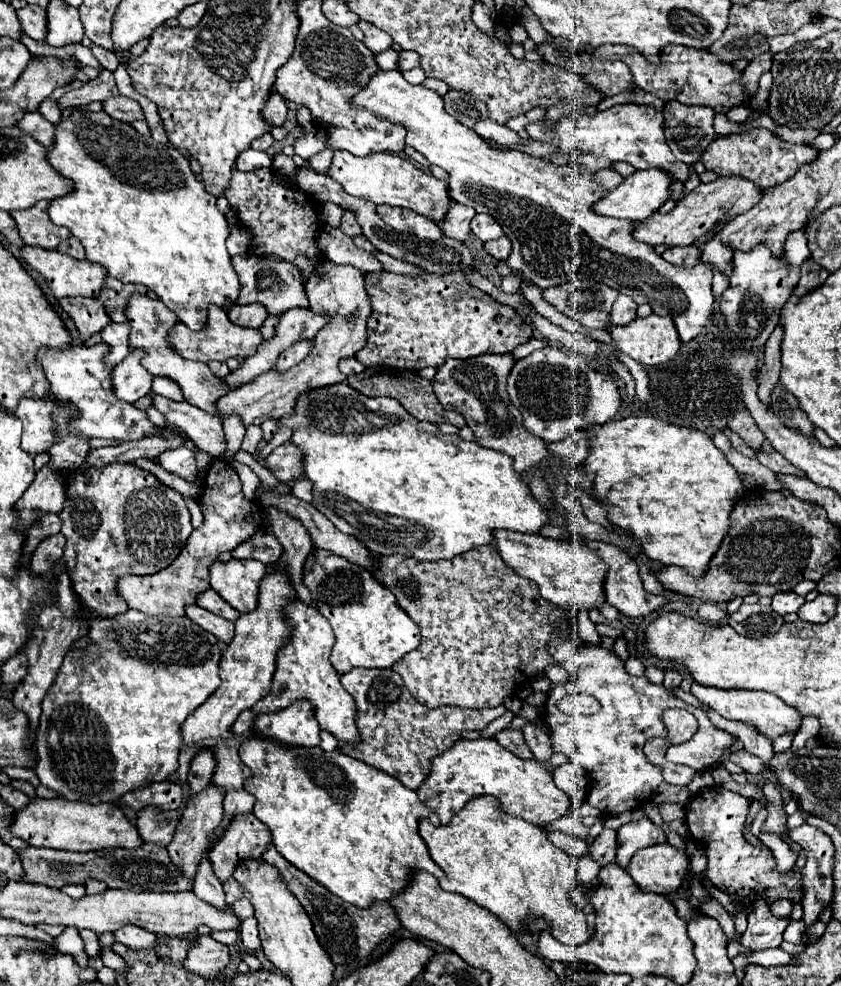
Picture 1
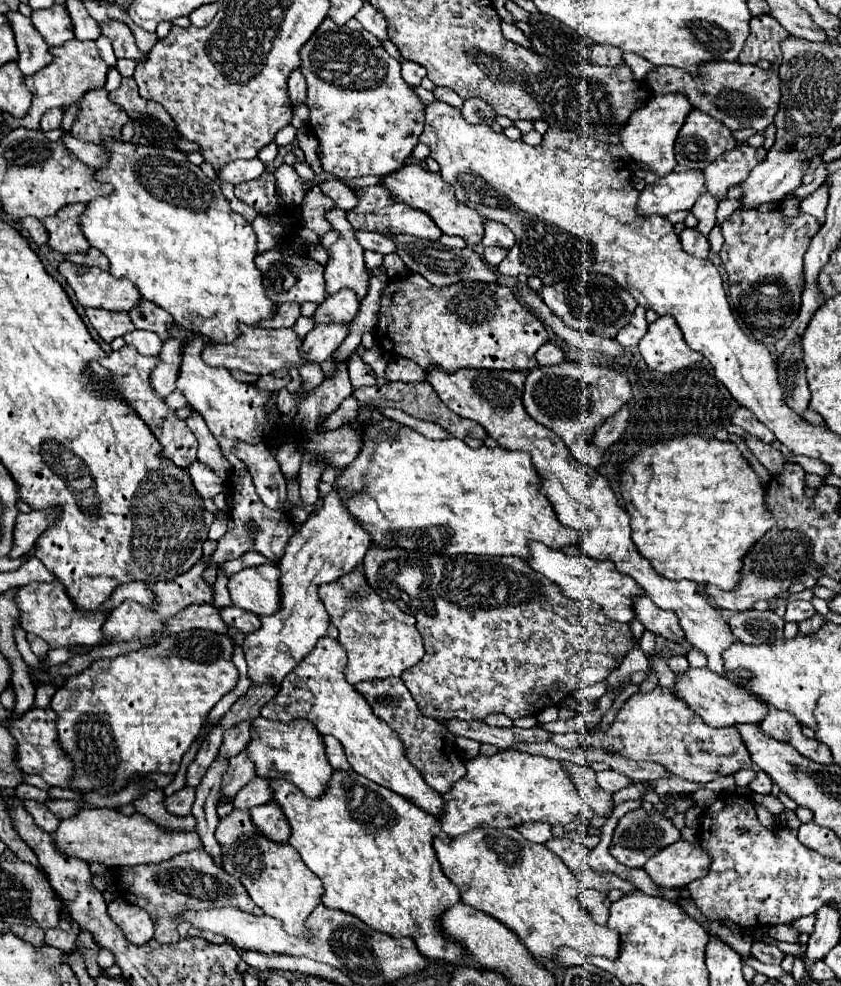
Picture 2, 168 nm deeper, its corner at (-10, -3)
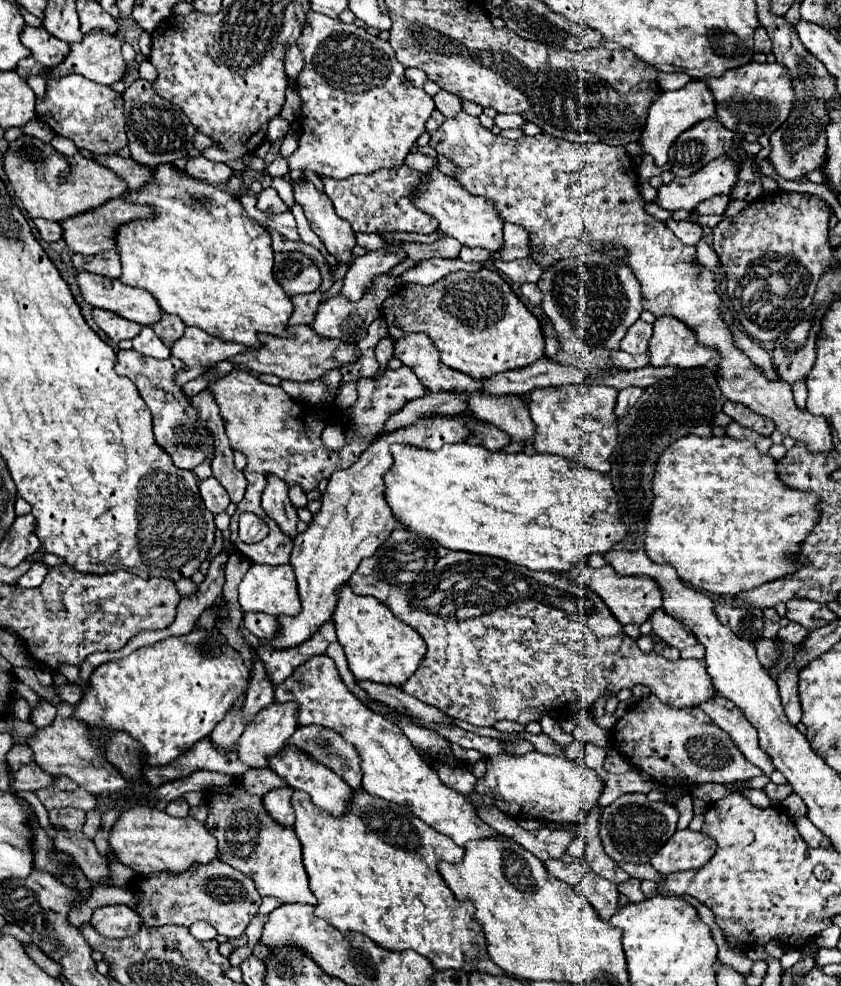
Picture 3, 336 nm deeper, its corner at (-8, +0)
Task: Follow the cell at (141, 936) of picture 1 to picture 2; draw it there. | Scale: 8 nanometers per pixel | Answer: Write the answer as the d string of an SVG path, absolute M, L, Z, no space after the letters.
M115 899L107 905L107 913L119 925L125 939L133 945L143 945L153 937L151 917L137 905L131 905L123 899Z

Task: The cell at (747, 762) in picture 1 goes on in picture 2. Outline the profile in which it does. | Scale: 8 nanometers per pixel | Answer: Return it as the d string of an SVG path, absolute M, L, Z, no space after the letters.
M757 771L757 777L755 777L755 781L753 781L749 787L751 787L753 793L769 795L769 793L771 793L771 787L773 787L773 781L771 781L771 777L767 777L767 773Z

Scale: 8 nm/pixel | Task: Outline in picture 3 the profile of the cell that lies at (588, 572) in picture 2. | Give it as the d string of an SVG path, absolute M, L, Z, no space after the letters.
M589 564L585 566L575 566L567 572L563 572L563 576L581 582L583 586L591 588L613 612L613 616L625 626L625 624L643 624L649 614L657 608L661 608L661 590L655 584L655 580L647 578L647 576L619 576L609 564L603 568L593 568Z

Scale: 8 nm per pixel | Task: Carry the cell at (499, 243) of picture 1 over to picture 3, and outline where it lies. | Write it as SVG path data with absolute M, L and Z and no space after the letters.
M461 248L461 254L459 258L463 262L485 262L493 256L493 252L485 250L485 248Z

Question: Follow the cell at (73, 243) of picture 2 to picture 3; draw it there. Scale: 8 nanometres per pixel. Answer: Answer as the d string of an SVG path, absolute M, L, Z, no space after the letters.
M123 198L105 202L103 206L97 206L89 212L83 214L75 214L63 222L59 222L63 226L63 240L69 246L71 252L79 252L79 254L97 254L103 250L111 250L113 248L113 234L117 230L119 224L125 224L133 218L151 218L153 216L153 208L149 206L139 206L139 204L131 204L125 202Z

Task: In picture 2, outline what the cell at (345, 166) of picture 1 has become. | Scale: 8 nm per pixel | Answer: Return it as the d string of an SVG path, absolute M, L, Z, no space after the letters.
M403 165L399 171L387 175L383 179L383 185L387 189L391 189L391 195L399 201L399 203L405 203L413 209L419 209L419 211L425 211L429 213L429 217L435 221L435 225L445 233L445 235L457 235L461 239L465 239L467 245L477 245L481 243L483 239L483 225L485 225L485 219L475 213L473 209L469 209L467 205L459 203L457 197L455 197L455 191L451 189L449 183L445 183L441 179L441 173L431 173L429 169L421 167L421 165Z

